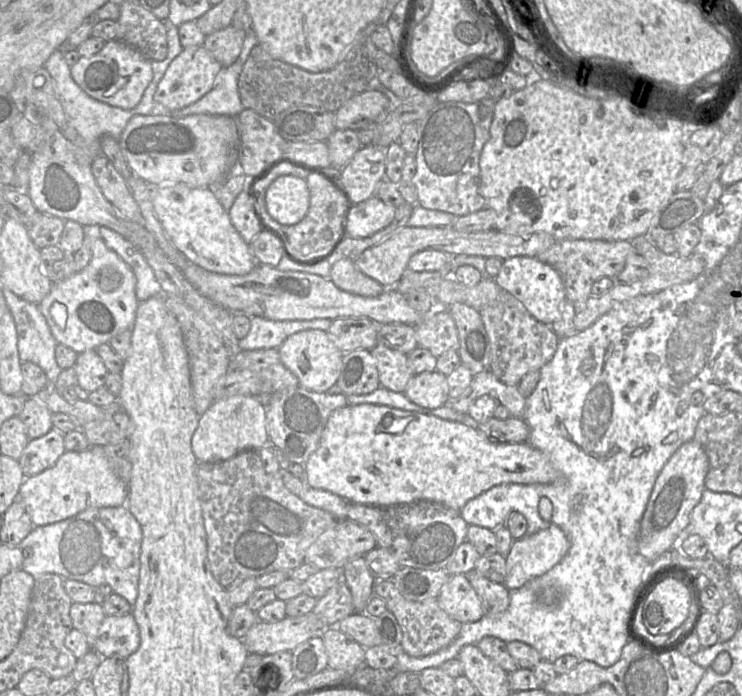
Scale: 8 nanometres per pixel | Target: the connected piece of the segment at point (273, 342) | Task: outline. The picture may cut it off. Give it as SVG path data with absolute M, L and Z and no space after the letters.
M259 316L250 317L248 334L239 340L241 350L279 348L292 334L309 329L328 331L332 320L271 320Z

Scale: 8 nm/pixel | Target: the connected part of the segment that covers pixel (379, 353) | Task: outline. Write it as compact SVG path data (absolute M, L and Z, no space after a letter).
M379 344L370 351L376 359L380 386L403 393L414 376L408 366L407 355Z

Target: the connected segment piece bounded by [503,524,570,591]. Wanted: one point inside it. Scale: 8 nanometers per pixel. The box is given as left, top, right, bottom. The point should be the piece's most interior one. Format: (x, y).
(531, 556)

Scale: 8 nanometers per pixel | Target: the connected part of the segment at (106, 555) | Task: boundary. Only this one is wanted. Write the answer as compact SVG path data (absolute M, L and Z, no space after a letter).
M126 505L118 507L94 507L79 512L75 516L58 522L35 526L20 542L21 549L32 548L31 557L24 558L22 569L35 578L47 573L55 573L65 579L78 580L95 588L95 603L102 604L106 598L99 586L108 584L114 593L126 598L133 606L138 596L140 577L140 553L142 528Z

